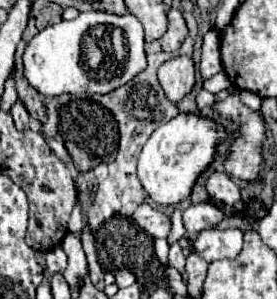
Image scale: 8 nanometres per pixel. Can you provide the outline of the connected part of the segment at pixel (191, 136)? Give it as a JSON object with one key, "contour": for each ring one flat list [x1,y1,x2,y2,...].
{"contour":[[197,113,177,115,165,125,157,127,139,155,139,181,151,201,159,205,177,205,191,195,191,187,199,173,213,161,217,141,225,139,227,133,217,127,215,121,205,119]]}

